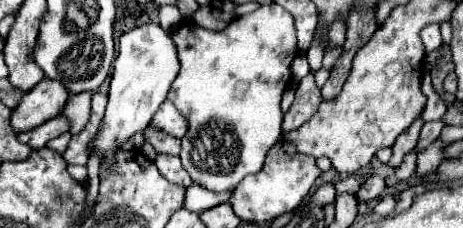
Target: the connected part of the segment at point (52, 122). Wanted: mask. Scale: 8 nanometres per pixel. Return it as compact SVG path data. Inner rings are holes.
M59 115L59 117L49 119L47 123L43 123L43 125L39 125L39 127L35 127L35 129L31 129L31 131L19 133L19 135L17 135L17 139L19 139L21 143L29 145L31 149L43 149L47 141L51 141L51 139L59 137L59 135L61 135L61 133L65 133L65 131L69 131L69 123L67 123L67 119L65 119L65 117L61 117L61 115Z

